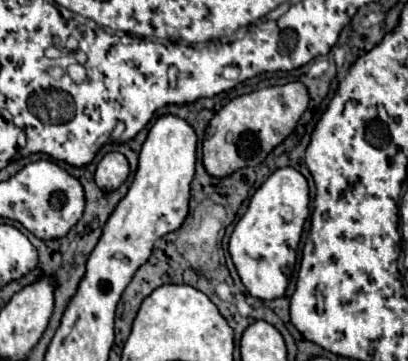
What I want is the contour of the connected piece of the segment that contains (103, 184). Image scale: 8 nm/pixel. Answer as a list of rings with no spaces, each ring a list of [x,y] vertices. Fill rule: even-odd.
[[[109,152],[103,156],[103,160],[97,164],[95,172],[95,184],[103,192],[117,190],[129,176],[129,162],[119,152]]]

